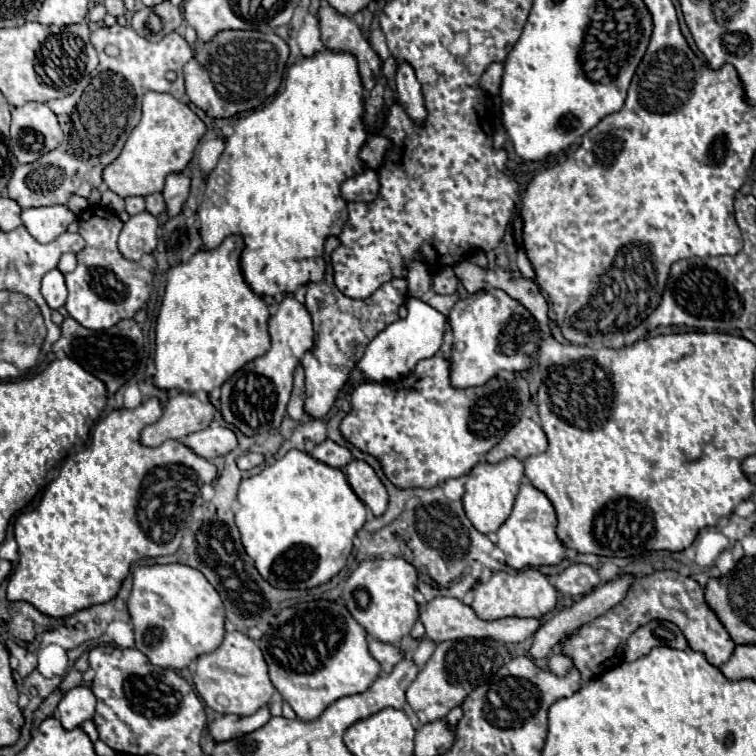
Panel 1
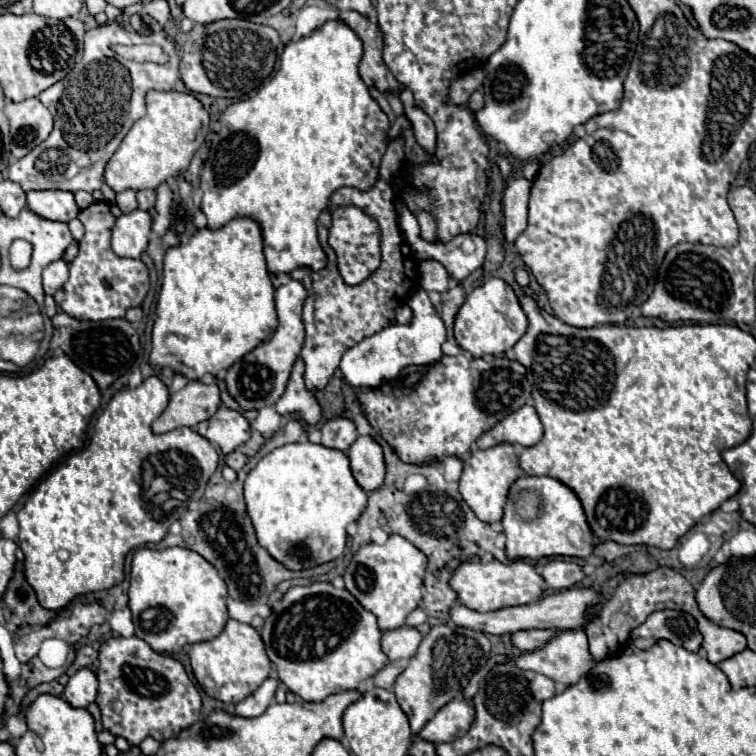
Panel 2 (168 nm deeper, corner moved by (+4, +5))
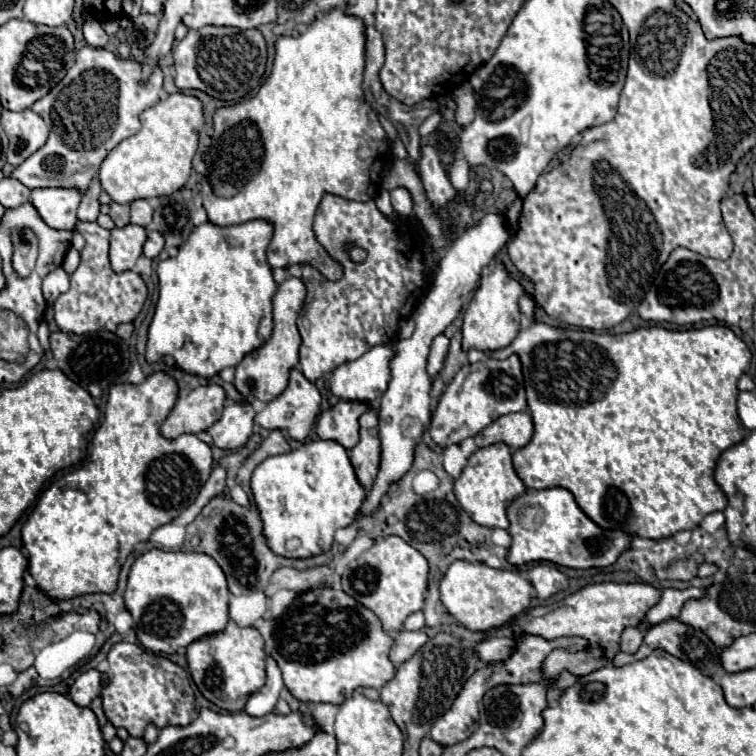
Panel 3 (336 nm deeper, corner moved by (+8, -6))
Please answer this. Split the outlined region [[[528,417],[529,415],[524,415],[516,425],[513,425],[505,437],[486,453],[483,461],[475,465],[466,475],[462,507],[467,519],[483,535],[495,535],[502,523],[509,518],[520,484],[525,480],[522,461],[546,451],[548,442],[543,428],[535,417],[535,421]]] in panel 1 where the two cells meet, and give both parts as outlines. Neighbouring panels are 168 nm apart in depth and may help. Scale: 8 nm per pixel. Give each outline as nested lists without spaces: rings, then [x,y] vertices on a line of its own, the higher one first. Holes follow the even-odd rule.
[[[524,417],[513,425],[512,429],[505,434],[497,445],[493,446],[483,458],[483,461],[490,464],[497,464],[507,457],[515,457],[518,461],[525,461],[527,457],[532,457],[546,451],[548,445],[547,437],[540,427],[537,419]]]
[[[507,457],[497,464],[480,461],[466,475],[462,507],[466,517],[479,533],[486,536],[495,535],[502,523],[511,514],[520,484],[525,480],[524,463],[515,457]]]

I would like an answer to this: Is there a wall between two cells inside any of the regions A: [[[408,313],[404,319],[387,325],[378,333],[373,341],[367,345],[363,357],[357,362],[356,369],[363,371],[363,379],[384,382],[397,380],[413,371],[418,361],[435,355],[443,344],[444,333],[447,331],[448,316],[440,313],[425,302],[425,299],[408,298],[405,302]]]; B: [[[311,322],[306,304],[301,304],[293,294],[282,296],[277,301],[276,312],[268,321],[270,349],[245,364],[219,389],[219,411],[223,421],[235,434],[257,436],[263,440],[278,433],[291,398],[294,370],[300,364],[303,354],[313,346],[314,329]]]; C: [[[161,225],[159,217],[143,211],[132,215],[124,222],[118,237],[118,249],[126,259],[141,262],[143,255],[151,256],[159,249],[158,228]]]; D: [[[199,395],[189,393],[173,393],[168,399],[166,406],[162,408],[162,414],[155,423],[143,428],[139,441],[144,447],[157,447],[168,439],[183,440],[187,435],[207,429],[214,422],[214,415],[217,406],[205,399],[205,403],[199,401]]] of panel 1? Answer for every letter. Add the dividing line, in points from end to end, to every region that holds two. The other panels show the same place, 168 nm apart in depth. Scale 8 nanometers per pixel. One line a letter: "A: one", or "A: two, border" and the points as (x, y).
A: one
B: one
C: one
D: one

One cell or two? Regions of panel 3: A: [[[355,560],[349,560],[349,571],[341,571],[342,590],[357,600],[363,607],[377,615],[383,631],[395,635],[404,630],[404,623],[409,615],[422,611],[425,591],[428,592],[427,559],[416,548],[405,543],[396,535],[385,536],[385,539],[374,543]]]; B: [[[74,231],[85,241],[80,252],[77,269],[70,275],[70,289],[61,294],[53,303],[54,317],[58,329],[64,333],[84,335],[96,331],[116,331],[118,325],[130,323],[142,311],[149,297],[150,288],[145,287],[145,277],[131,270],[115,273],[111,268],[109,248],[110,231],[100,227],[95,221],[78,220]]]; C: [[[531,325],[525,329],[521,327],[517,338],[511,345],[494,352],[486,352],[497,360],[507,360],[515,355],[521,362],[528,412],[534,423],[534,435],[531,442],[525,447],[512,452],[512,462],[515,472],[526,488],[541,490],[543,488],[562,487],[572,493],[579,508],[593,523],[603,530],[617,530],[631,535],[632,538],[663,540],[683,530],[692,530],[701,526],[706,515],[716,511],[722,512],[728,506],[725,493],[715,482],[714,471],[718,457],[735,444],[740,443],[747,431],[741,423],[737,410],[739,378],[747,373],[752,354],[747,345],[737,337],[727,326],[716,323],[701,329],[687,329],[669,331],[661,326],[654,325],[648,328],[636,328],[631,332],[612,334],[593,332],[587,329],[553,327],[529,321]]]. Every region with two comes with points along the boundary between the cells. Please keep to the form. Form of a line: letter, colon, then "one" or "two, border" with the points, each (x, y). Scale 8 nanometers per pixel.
A: one
B: one
C: one

